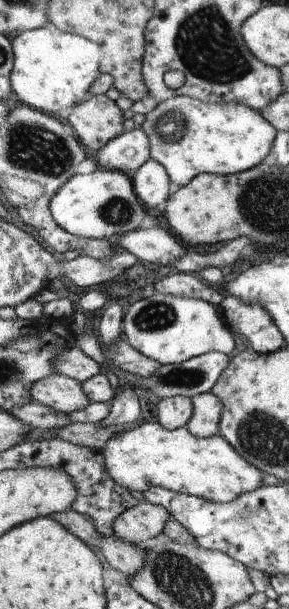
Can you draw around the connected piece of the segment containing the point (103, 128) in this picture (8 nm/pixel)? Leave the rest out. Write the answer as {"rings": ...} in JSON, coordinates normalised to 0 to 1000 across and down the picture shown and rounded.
{"rings":[[[363,153],[263,171],[218,199],[256,213],[263,230],[318,255],[429,217],[422,184]]]}

